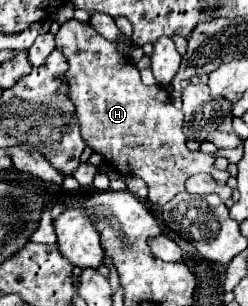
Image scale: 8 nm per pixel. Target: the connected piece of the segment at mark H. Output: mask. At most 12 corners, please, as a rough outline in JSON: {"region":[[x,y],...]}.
{"region":[[88,23],[56,47],[86,147],[166,205],[190,175],[226,183],[186,147],[162,85]]}

